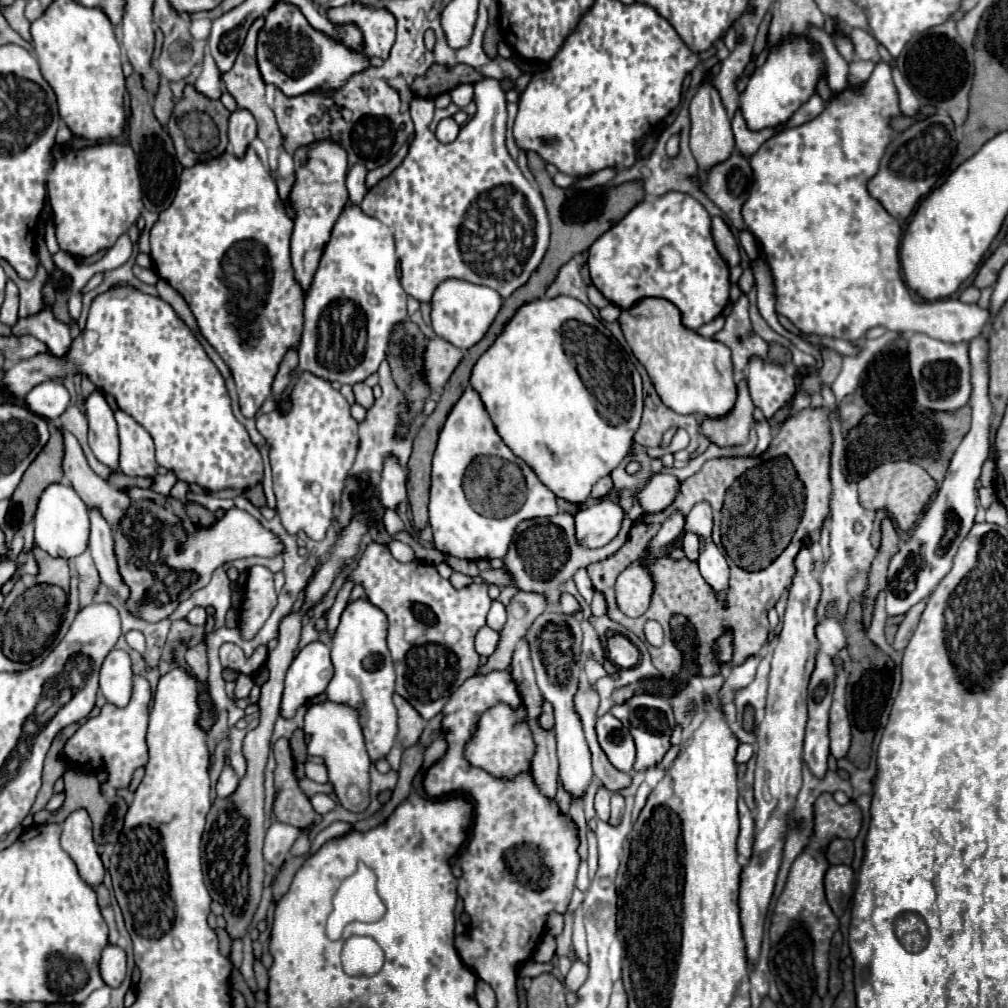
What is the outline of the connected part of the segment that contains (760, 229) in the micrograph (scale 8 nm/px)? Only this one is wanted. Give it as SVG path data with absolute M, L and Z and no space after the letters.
M880 61L868 81L834 95L816 119L776 133L750 159L754 187L742 207L742 217L762 245L762 255L770 265L776 311L788 317L802 333L860 341L870 327L882 325L898 333L926 333L946 343L962 343L978 337L990 319L988 309L966 305L958 299L938 299L936 309L924 309L922 303L912 301L902 281L898 259L900 223L866 191L866 183L878 171L886 145L892 141L890 121L898 115L902 111L892 69Z

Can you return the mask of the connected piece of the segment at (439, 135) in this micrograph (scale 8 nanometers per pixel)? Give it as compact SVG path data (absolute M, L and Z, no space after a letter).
M452 117L442 119L442 121L438 123L438 127L436 127L436 139L438 139L440 143L450 143L450 141L456 139L458 131L460 131L460 127L458 127L458 123L456 123Z

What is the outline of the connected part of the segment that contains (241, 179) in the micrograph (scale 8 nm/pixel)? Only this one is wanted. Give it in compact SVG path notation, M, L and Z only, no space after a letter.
M248 147L246 155L242 159L238 159L230 153L224 153L224 155L210 159L206 163L196 163L194 167L184 169L182 177L180 177L180 187L176 191L172 205L160 213L160 219L156 221L156 225L150 231L152 263L156 267L158 277L166 279L186 299L186 303L190 305L190 309L198 321L202 335L220 353L224 363L230 367L230 373L232 373L234 383L238 387L240 409L242 409L244 417L254 417L256 411L262 407L262 403L268 397L272 397L272 381L278 373L278 367L280 367L284 355L288 353L288 349L298 349L298 345L300 345L300 335L302 335L302 325L304 325L304 291L298 285L298 281L294 277L292 263L290 263L290 235L292 235L292 219L288 217L286 207L278 195L276 181L272 179L272 173L262 165L262 161L258 159L258 155L254 153L252 147Z

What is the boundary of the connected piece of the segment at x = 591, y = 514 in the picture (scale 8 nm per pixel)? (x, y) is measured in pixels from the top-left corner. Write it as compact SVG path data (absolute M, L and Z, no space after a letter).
M604 499L588 505L576 513L576 539L580 545L596 549L608 545L616 535L626 517L620 503Z

